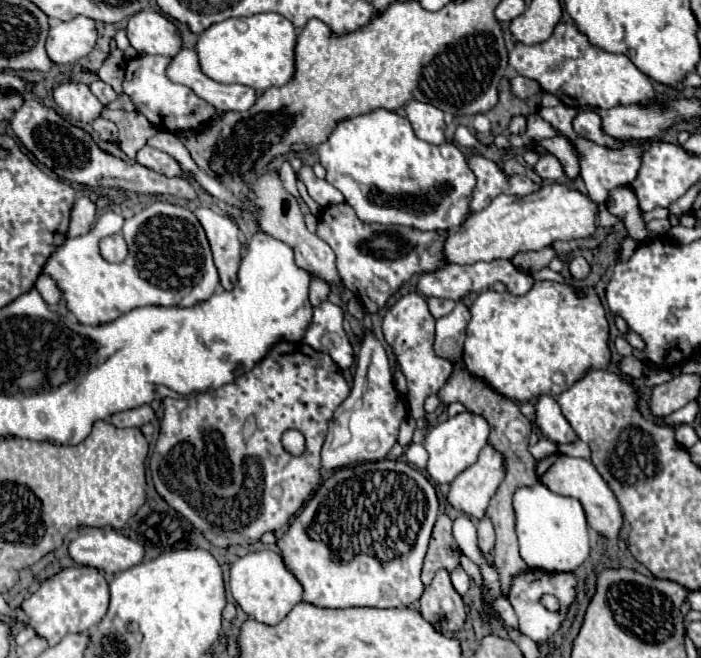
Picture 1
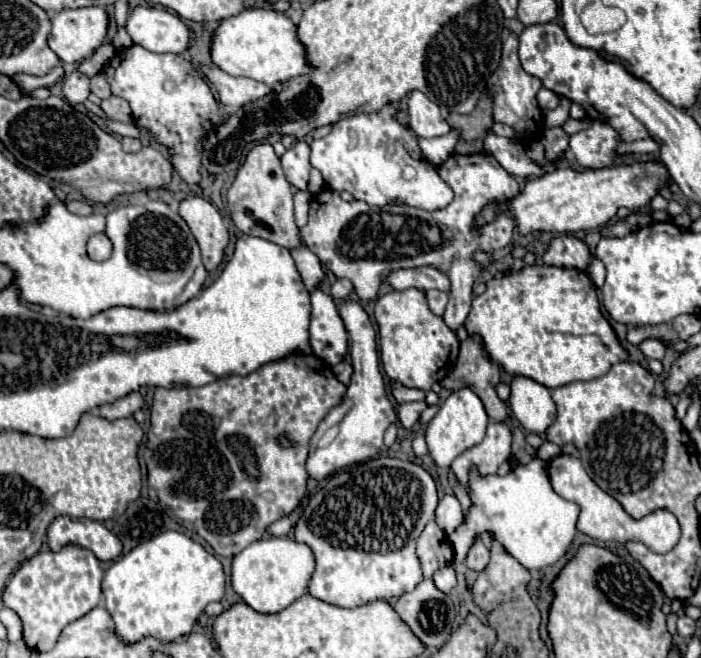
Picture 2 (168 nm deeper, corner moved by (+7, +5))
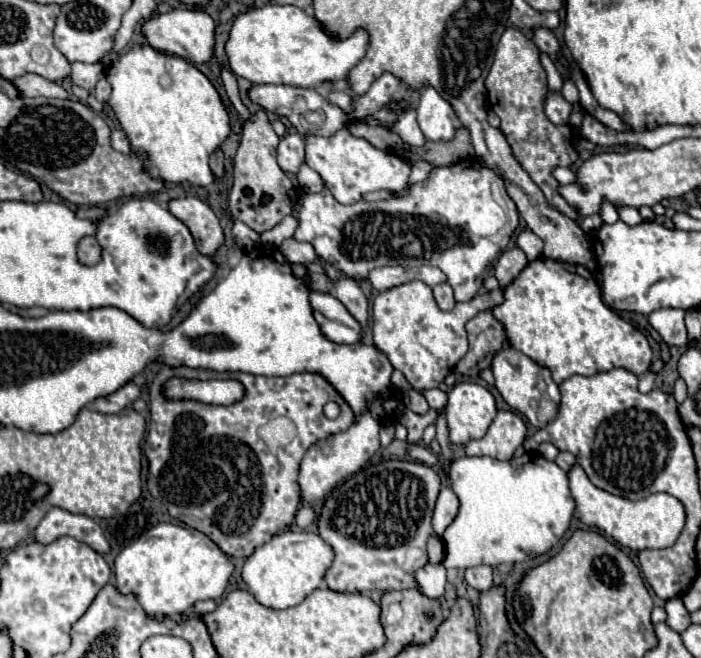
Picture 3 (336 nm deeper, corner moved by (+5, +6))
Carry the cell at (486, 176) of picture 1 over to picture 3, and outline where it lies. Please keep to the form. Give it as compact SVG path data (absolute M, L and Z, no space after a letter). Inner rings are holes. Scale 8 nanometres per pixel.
M460 160L452 166L434 168L430 178L414 184L408 194L376 202L360 200L356 204L340 204L332 198L332 192L324 188L318 194L306 194L304 204L296 206L294 214L300 218L294 238L298 242L310 242L322 260L336 266L348 278L366 280L368 274L380 266L438 266L448 276L456 302L468 302L478 294L486 268L490 268L498 252L508 246L520 220L516 204L504 190L504 180L478 160Z

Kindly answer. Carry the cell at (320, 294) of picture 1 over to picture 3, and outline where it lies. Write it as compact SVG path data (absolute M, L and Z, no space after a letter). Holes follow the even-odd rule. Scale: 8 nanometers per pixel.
M294 238L284 240L280 244L280 252L286 256L288 262L292 262L292 264L300 262L300 266L304 266L304 268L308 268L318 258L316 252L312 250L312 246L308 242L298 242Z

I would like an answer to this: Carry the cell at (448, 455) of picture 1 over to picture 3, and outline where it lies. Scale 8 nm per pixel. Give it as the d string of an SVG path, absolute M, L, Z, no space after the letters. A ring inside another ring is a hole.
M460 382L448 392L444 414L448 420L450 442L462 446L488 432L488 426L496 416L496 402L484 386Z

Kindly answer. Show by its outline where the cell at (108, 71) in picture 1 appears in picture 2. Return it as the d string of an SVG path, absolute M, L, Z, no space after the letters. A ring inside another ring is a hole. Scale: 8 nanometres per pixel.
M110 97L110 99L104 99L100 103L100 109L104 111L104 115L110 119L110 121L120 121L120 123L130 123L132 121L132 113L130 113L130 105L120 99L120 97Z

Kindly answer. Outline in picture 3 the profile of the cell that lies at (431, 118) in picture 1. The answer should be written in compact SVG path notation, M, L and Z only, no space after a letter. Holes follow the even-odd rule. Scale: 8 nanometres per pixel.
M432 86L422 90L416 112L418 112L420 130L428 140L434 140L434 142L452 140L456 132L454 128L456 114L452 106L446 100L442 100Z

